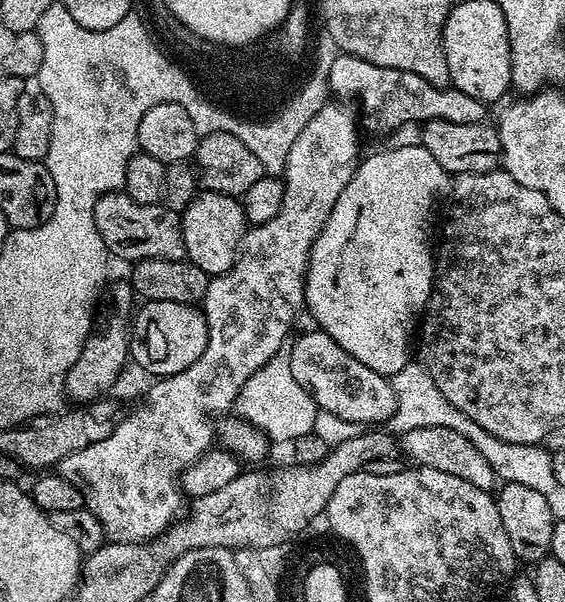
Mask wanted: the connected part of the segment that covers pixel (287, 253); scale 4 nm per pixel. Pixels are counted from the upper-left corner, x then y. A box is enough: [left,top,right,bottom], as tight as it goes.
[57,101,361,543]

